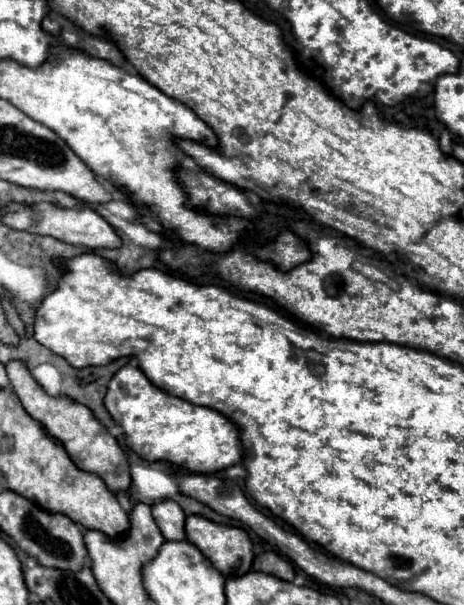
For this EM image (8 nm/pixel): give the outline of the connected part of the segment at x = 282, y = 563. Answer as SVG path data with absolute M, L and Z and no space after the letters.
M266 552L266 554L256 556L252 568L256 572L266 572L266 574L276 576L276 578L286 580L286 582L294 580L294 568L292 568L292 564L284 556L278 556L274 552Z

